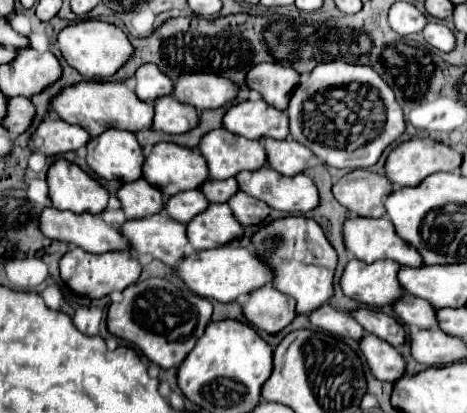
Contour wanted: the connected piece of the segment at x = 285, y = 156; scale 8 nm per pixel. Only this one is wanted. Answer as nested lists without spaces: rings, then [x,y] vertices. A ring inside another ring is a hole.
[[[263,139],[265,151],[269,151],[269,167],[279,171],[281,175],[293,177],[303,173],[309,167],[309,161],[315,157],[305,145],[285,139],[285,141],[271,141]]]

